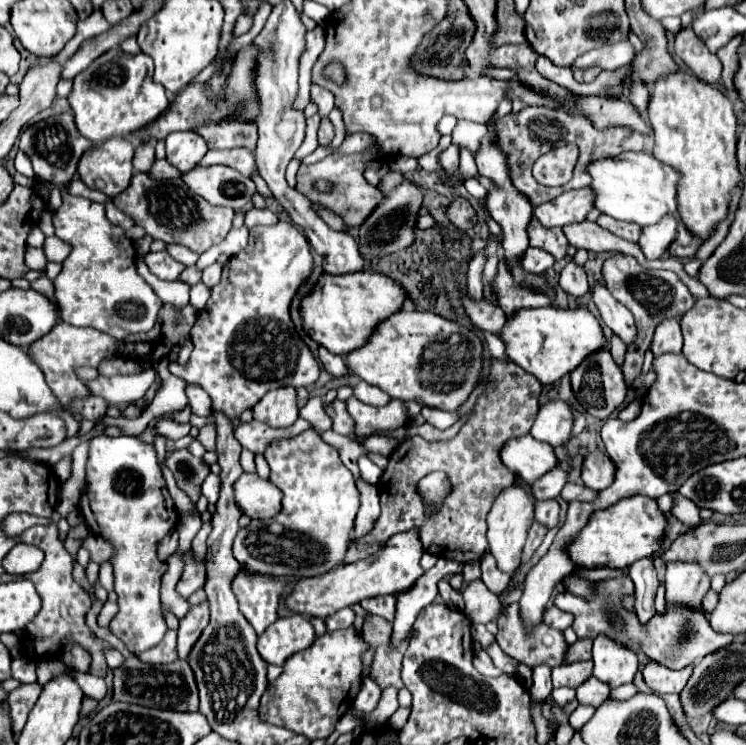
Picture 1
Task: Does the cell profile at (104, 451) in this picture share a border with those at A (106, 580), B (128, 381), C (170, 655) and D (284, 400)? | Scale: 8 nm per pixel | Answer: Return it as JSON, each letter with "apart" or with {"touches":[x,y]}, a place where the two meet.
{"A":{"touches":[112,574]},"B":"apart","C":{"touches":[156,644]},"D":"apart"}

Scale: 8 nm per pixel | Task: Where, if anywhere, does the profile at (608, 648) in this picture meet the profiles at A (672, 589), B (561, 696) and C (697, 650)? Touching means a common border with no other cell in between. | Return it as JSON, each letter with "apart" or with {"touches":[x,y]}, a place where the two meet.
{"A":"apart","B":"apart","C":{"touches":[617,642]}}

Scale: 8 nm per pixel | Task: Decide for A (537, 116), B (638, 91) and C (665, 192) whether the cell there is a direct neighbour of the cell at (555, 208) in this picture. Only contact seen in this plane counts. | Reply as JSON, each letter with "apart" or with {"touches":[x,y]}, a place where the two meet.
{"A":{"touches":[560,194]},"B":"apart","C":{"touches":[593,195]}}

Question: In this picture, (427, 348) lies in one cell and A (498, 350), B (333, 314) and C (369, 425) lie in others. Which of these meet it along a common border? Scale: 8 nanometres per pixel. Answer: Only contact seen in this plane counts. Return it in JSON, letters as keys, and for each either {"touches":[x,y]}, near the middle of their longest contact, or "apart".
{"A":{"touches":[480,336]},"B":{"touches":[371,333]},"C":{"touches":[398,399]}}

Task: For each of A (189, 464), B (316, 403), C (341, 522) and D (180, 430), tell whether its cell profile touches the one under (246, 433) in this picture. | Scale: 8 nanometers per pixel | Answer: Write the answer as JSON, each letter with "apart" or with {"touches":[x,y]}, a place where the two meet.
{"A":"apart","B":{"touches":[308,422]},"C":{"touches":[287,439]},"D":"apart"}

